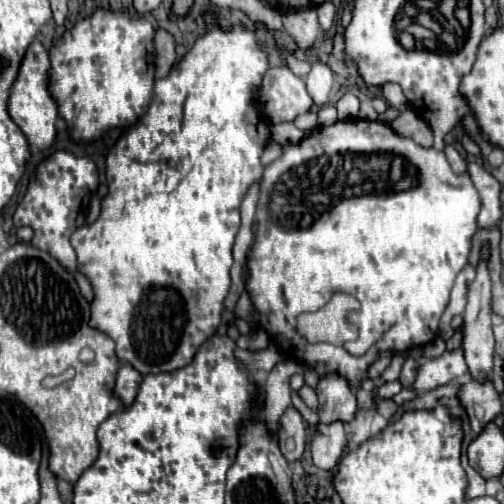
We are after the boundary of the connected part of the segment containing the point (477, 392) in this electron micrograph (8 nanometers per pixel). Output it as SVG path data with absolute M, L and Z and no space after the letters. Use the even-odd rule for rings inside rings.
M471 378L467 384L463 384L459 388L459 402L465 408L465 412L469 416L469 424L475 434L479 434L483 430L483 422L495 420L495 416L503 408L501 398L499 398L497 390L493 388L491 380L481 382L481 380ZM465 394L467 394L467 400L465 400Z

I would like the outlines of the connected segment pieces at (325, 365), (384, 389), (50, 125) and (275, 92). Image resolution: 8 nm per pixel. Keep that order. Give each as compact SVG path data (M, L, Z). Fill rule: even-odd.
M339 120L333 126L313 130L297 146L285 146L281 158L271 162L263 176L265 184L261 180L261 196L257 202L259 228L247 262L247 292L257 316L271 316L285 300L285 316L293 325L293 316L319 310L335 290L351 292L359 300L359 310L347 314L347 324L353 324L359 332L355 352L365 354L351 356L333 344L307 344L307 364L319 376L339 372L339 376L347 376L351 388L357 390L367 378L367 368L381 352L405 352L437 338L439 320L449 304L449 292L457 272L467 264L471 236L477 230L479 194L469 174L457 176L443 152L421 148L413 140L395 134L383 122ZM409 304L415 304L411 312ZM379 338L381 348L375 344Z
M385 382L385 384L381 384L379 386L379 390L377 390L377 394L379 394L379 398L393 398L395 394L399 394L401 392L401 382Z
M39 40L31 42L27 48L27 56L23 56L23 64L19 66L19 76L11 86L11 96L7 104L7 112L11 110L11 120L19 126L31 146L41 150L49 148L55 140L55 122L57 122L57 104L47 90L47 74L49 74L49 56Z
M287 66L269 68L261 84L263 114L269 122L295 120L299 114L311 110L313 100L307 94L305 82L295 76Z

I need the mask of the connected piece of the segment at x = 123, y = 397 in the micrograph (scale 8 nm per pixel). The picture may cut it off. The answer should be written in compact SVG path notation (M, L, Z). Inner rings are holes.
M125 364L119 368L117 384L115 384L115 396L121 400L123 406L131 406L131 400L135 400L141 380L143 380L141 374L133 366Z

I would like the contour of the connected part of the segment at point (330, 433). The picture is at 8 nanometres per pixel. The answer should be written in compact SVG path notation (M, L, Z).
M319 422L311 444L315 466L321 470L333 470L339 464L345 446L347 446L347 434L341 422L333 422L333 424Z

